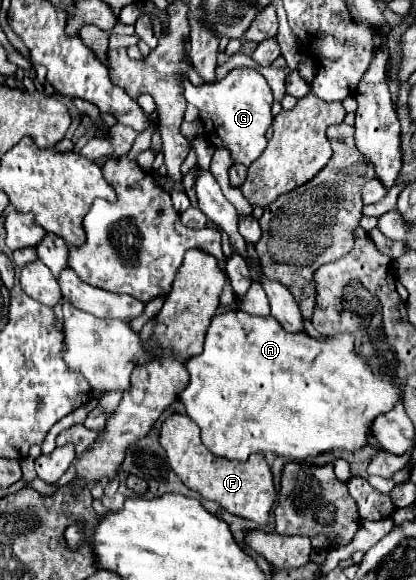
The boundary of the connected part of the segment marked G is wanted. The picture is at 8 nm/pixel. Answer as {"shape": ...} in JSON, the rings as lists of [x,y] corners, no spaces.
{"shape":[[[235,67],[221,81],[193,87],[185,83],[185,97],[199,109],[199,119],[205,127],[205,137],[215,147],[229,147],[235,163],[249,167],[267,145],[267,129],[273,125],[273,93],[267,79],[251,67]]]}

